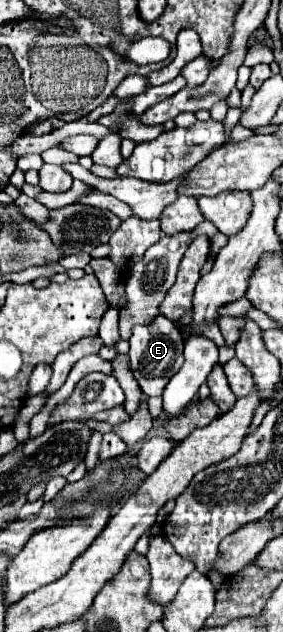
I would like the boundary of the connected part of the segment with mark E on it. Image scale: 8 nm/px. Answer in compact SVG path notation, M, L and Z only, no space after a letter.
M158 314L150 324L142 324L142 326L134 326L132 328L132 336L130 336L130 368L134 372L134 378L138 380L142 392L146 396L160 396L164 386L168 384L170 376L174 376L174 372L178 372L178 368L184 364L184 334L180 332L180 328L170 322L166 316Z

